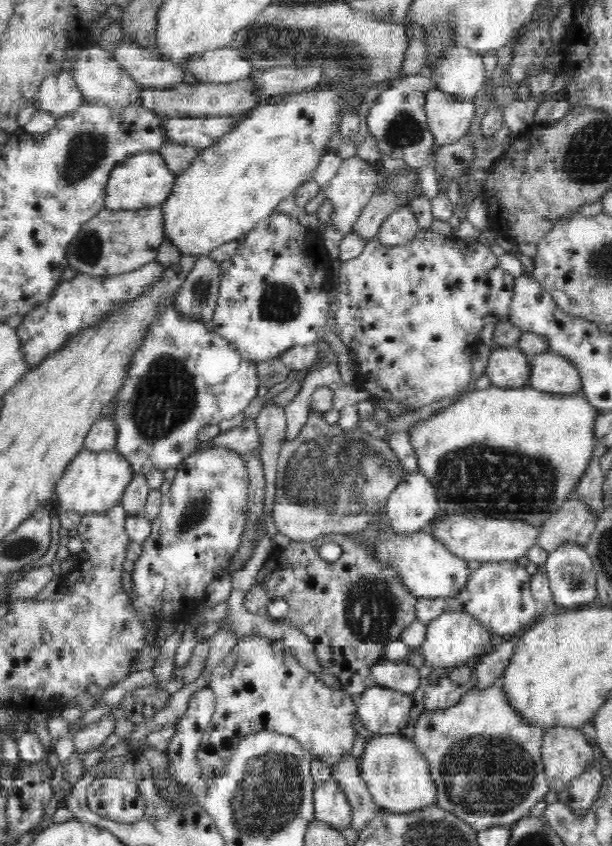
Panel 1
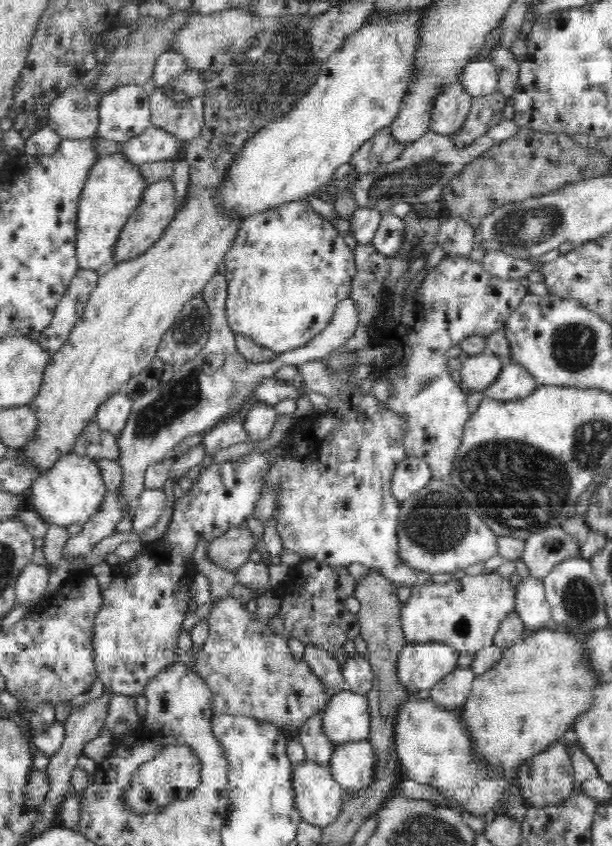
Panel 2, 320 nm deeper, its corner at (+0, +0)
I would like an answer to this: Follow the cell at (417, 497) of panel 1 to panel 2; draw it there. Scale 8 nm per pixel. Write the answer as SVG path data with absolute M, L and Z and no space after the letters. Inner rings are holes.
M407 456L400 461L391 478L391 493L401 503L433 479L429 464L418 457Z

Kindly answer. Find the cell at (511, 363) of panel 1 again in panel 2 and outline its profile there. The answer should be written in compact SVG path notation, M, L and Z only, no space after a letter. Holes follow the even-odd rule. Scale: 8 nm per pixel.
M494 353L471 355L459 370L459 385L469 394L485 391L500 376L506 361Z

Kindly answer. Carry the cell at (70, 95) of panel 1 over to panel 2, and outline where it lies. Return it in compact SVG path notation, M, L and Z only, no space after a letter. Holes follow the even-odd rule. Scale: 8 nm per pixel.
M82 85L70 86L50 102L48 124L62 140L92 139L99 130L101 96Z

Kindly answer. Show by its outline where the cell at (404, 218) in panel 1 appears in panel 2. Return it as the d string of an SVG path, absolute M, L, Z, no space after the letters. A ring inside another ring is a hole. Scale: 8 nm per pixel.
M390 211L383 213L380 226L374 235L372 244L379 254L386 257L393 257L398 254L400 245L403 244L403 230L406 223L402 218L394 215Z

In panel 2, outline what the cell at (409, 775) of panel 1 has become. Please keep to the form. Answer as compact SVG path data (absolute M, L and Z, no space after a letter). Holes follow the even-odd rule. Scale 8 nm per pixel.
M365 739L338 745L332 753L328 766L332 778L340 783L350 798L374 782L375 766L379 764L375 751Z

